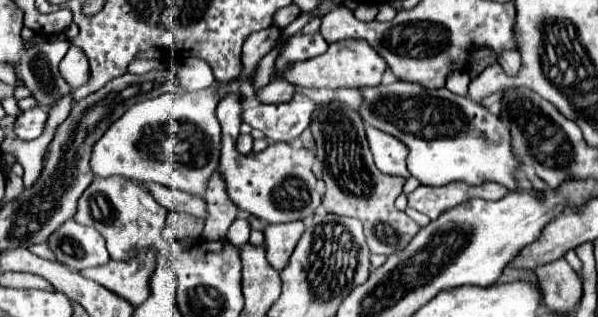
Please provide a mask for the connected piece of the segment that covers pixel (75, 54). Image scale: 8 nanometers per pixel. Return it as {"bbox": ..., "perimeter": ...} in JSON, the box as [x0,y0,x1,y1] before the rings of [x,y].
{"bbox":[61,44,89,90],"perimeter":[[[75,44],[69,46],[69,52],[63,58],[63,62],[61,62],[61,72],[63,72],[63,76],[67,78],[67,82],[69,82],[69,86],[73,90],[89,82],[87,58],[85,58],[85,54]]]}

